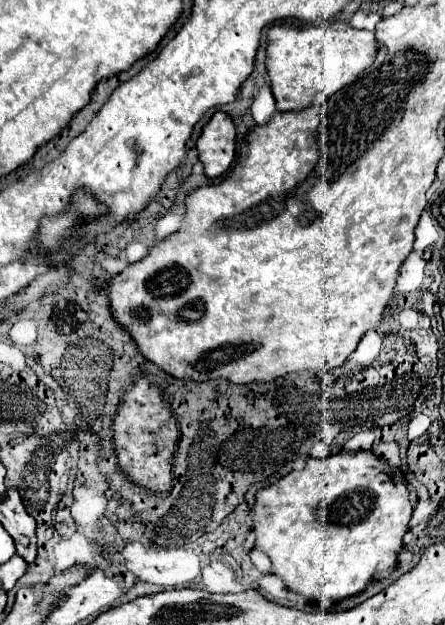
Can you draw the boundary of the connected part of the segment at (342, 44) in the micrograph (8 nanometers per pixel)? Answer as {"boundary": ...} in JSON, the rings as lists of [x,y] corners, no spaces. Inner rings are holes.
{"boundary":[[[329,22],[325,26],[293,26],[293,24],[271,24],[267,30],[267,74],[271,78],[271,90],[277,102],[277,110],[303,110],[307,106],[321,105],[337,90],[353,82],[365,68],[369,68],[377,54],[375,34],[369,30],[357,30],[347,22]]]}

